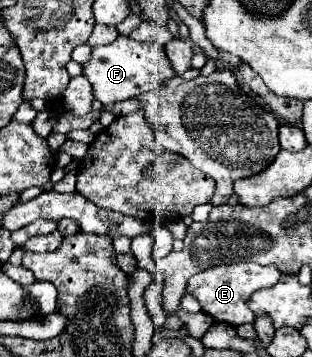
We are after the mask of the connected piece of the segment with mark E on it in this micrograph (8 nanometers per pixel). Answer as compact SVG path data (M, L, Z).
M233 263L233 265L219 265L207 271L201 271L189 279L187 291L195 295L207 315L215 321L229 323L233 327L243 323L253 323L255 315L247 307L247 299L265 287L273 287L279 281L281 273L275 265L255 265L255 263Z

